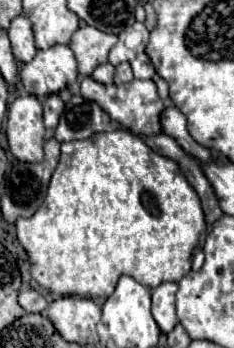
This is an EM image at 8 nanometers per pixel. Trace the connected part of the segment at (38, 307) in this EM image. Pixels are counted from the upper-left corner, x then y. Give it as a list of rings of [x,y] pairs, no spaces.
[[[23,289],[19,293],[19,303],[27,313],[43,313],[47,309],[47,301],[33,289]]]

